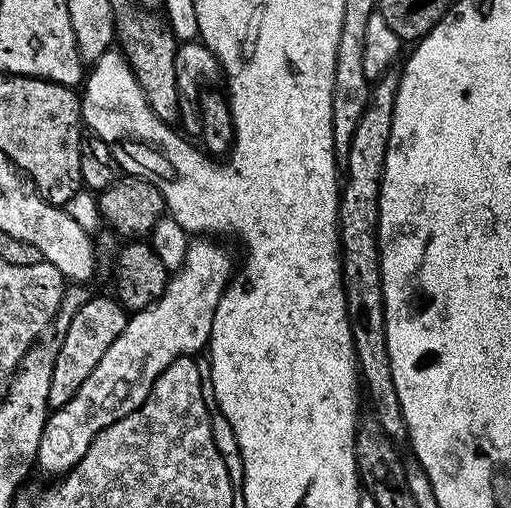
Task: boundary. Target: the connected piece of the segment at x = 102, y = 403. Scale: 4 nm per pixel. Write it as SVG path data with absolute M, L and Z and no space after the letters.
M207 236L192 241L185 252L184 263L168 277L163 295L128 317L121 336L109 344L97 368L93 368L85 384L77 388L77 396L73 396L69 404L50 411L37 449L39 470L54 476L69 473L81 456L89 452L89 444L93 444L99 433L145 404L153 384L169 364L178 358L198 355L202 351L199 349L210 343L217 304L233 278L231 254L219 242L222 241Z

